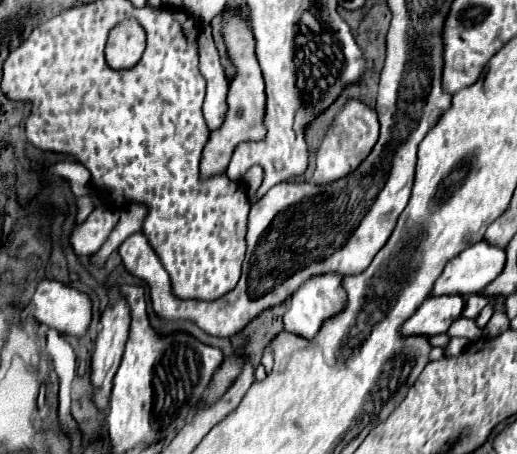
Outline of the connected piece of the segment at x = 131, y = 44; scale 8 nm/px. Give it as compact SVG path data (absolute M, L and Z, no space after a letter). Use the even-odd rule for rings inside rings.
M134 19L117 24L105 45L105 61L111 69L131 69L141 59L146 47L146 33Z

